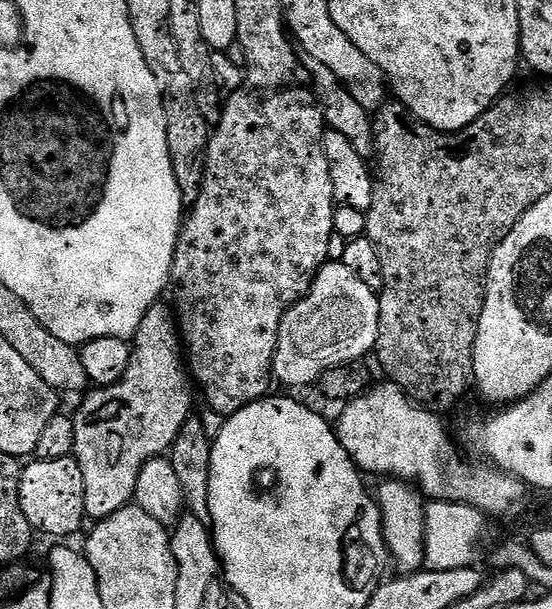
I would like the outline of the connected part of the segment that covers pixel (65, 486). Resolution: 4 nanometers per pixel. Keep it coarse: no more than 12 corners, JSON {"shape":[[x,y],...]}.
{"shape":[[76,457],[30,460],[19,507],[38,534],[79,532],[83,471]]}

